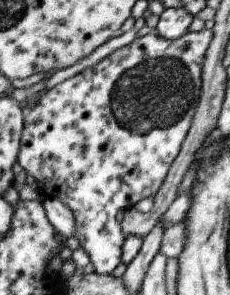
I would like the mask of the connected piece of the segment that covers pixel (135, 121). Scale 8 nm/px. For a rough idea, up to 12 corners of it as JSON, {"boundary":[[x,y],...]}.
{"boundary":[[211,29],[149,34],[27,110],[16,162],[96,274],[154,197]]}

